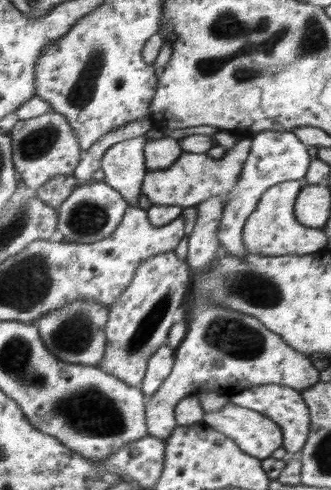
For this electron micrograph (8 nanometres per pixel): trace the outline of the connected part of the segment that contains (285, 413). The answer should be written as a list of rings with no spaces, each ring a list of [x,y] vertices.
[[[260,385],[241,391],[230,401],[242,407],[257,411],[275,421],[282,429],[283,447],[290,454],[298,454],[306,443],[310,431],[310,412],[300,390],[292,389],[284,385]]]

